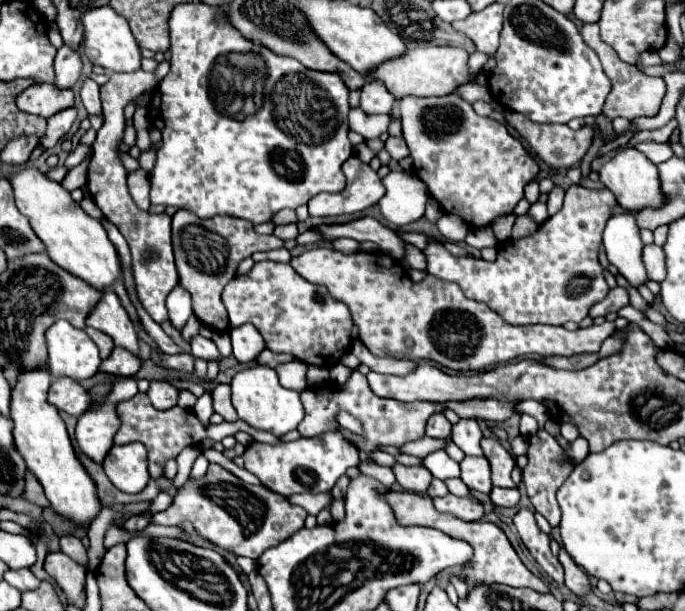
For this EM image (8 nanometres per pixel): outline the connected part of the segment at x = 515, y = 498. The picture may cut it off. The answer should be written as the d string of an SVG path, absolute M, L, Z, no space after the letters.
M494 487L490 493L490 499L498 507L514 507L520 501L520 491L518 489L502 489Z

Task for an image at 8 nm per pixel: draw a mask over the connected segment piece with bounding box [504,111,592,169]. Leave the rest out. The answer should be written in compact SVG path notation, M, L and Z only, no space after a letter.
M506 111L506 121L530 143L538 157L556 169L568 169L576 165L592 145L590 125L572 131L562 125L536 125L528 117Z

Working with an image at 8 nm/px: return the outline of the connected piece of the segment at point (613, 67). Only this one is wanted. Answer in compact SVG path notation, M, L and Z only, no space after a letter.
M594 23L594 25L582 25L582 29L580 29L580 33L582 33L586 45L590 45L590 47L598 53L598 57L600 57L600 61L602 61L602 65L604 65L604 73L606 73L606 75L610 77L610 81L612 81L612 91L610 91L610 95L608 95L608 99L606 99L606 105L604 105L602 115L604 115L606 119L610 119L610 121L616 119L616 117L626 117L626 119L632 121L632 119L636 119L636 117L652 117L652 115L656 115L656 111L660 109L660 103L662 103L662 99L664 99L664 93L666 93L666 83L664 83L664 79L662 79L662 77L642 75L634 65L628 65L628 63L620 61L620 59L616 57L614 49L600 39L600 33L598 33L598 31L600 31L600 29L598 29L596 23Z

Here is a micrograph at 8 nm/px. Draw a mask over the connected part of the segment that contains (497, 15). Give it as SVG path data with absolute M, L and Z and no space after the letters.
M498 1L478 13L472 13L462 21L452 23L452 27L468 35L474 41L478 51L486 55L494 55L498 49L498 35L502 31L502 11L504 11L504 5Z

